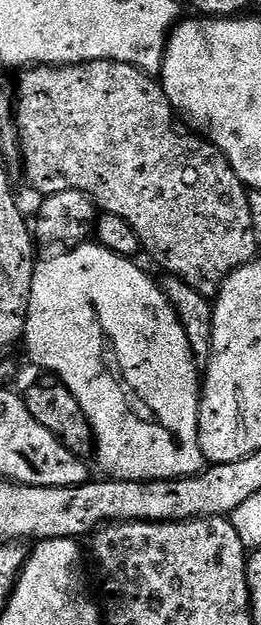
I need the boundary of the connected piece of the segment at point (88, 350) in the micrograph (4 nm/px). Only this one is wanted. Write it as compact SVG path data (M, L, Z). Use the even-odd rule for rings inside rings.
M84 243L68 248L60 257L51 257L48 261L40 260L35 266L33 287L29 295L29 311L25 331L21 338L27 344L27 357L43 371L54 375L63 382L69 391L81 403L81 411L89 419L95 432L95 453L99 465L112 481L175 481L179 477L193 477L205 469L201 443L199 442L199 399L201 396L201 373L195 363L189 339L185 339L185 327L177 319L171 302L158 284L155 285L135 266L134 260L118 257L113 251L98 243Z

